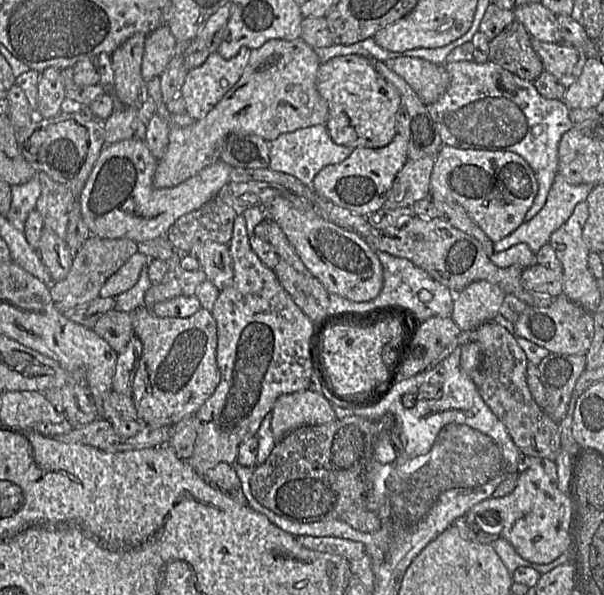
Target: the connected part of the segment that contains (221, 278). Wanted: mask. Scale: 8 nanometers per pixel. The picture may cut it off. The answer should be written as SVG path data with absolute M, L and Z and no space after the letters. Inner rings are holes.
M204 242L196 245L191 254L197 258L207 280L219 290L232 285L234 269L228 244Z

